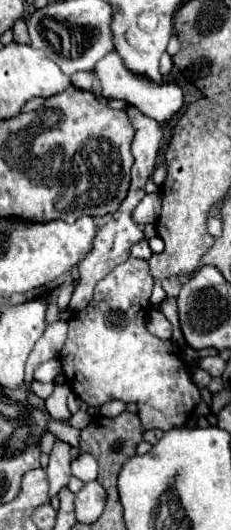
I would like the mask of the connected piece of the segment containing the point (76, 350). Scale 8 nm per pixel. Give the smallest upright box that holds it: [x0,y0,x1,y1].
[60,258,200,432]

